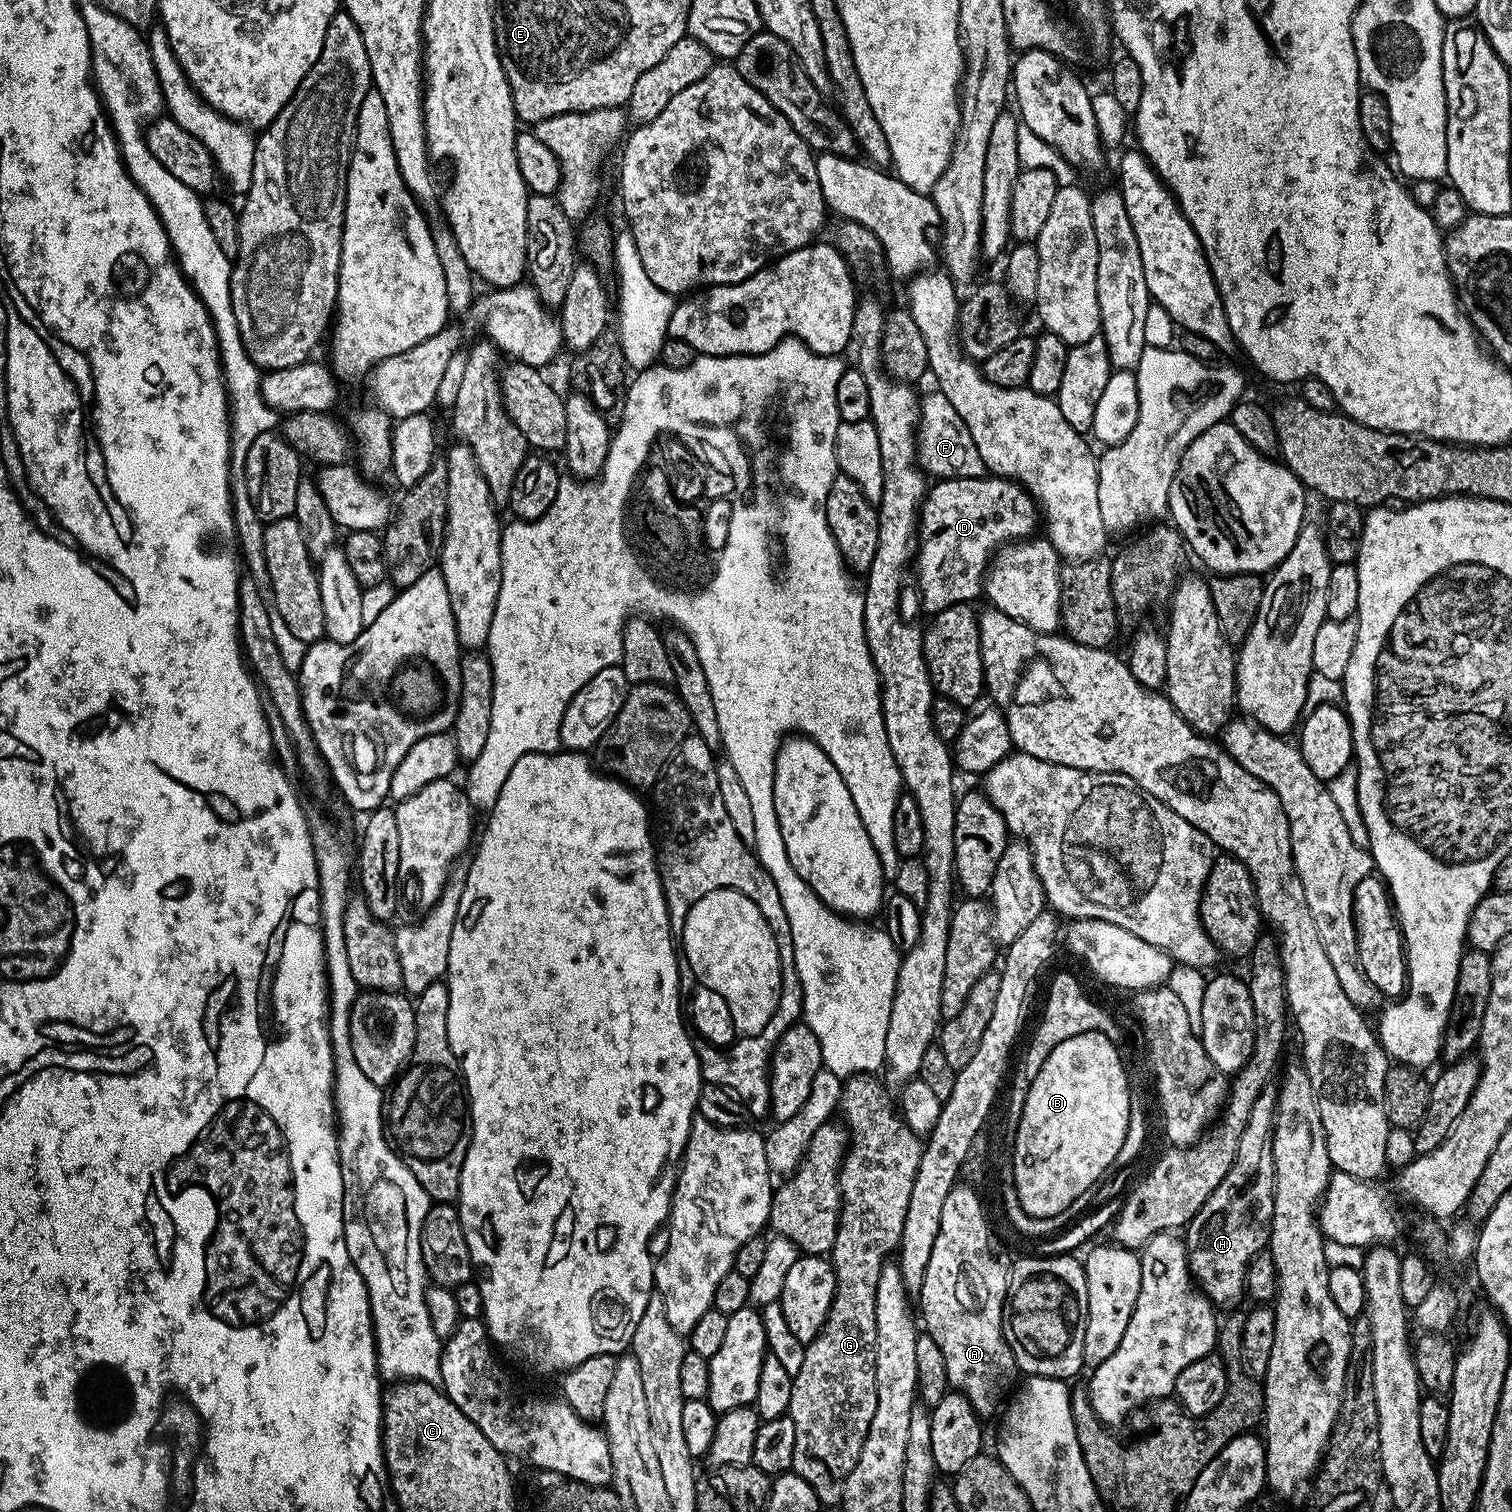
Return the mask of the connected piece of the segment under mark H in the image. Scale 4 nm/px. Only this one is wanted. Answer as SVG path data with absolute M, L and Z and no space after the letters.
M1269 1086L1263 1088L1258 1094L1258 1098L1254 1102L1254 1106L1250 1110L1250 1118L1246 1122L1246 1130L1242 1130L1242 1138L1238 1138L1238 1154L1234 1154L1234 1162L1230 1166L1230 1170L1226 1174L1226 1178L1222 1178L1222 1182L1218 1182L1218 1186L1214 1190L1214 1194L1210 1194L1210 1198L1206 1198L1206 1202L1198 1210L1198 1214L1194 1214L1194 1218L1186 1225L1186 1247L1188 1250L1188 1268L1192 1272L1192 1279L1196 1282L1196 1287L1203 1292L1206 1299L1212 1301L1217 1309L1232 1308L1240 1299L1245 1299L1246 1285L1248 1282L1248 1267L1252 1259L1259 1252L1268 1248L1268 1237L1272 1235L1272 1215L1274 1214L1274 1194L1276 1193L1276 1175L1274 1174L1274 1150L1272 1149L1272 1123L1274 1122L1274 1112L1276 1110L1276 1093L1275 1087Z

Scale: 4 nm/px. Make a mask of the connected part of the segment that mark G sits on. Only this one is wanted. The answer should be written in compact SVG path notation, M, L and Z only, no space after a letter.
M872 1074L849 1076L843 1081L840 1090L838 1112L841 1117L844 1115L845 1121L843 1120L843 1123L850 1133L850 1143L847 1152L844 1154L844 1163L840 1166L840 1221L836 1227L834 1246L830 1253L832 1269L836 1275L836 1289L834 1290L834 1298L830 1306L830 1314L826 1318L822 1330L809 1344L804 1346L802 1370L798 1370L798 1374L792 1377L790 1406L786 1413L794 1422L794 1438L796 1439L794 1442L794 1458L792 1459L791 1471L798 1473L802 1478L806 1478L806 1482L810 1482L810 1490L814 1490L814 1494L820 1499L821 1505L824 1506L828 1506L828 1504L839 1505L843 1501L846 1478L850 1474L850 1470L854 1470L854 1466L862 1454L862 1442L866 1442L866 1434L870 1430L870 1421L874 1419L874 1406L878 1406L878 1390L876 1389L876 1323L874 1322L874 1310L878 1302L878 1278L882 1274L884 1265L889 1263L891 1256L888 1255L891 1252L893 1255L900 1247L902 1226L906 1218L906 1206L910 1206L910 1190L914 1190L914 1178L918 1174L918 1162L920 1161L920 1155L924 1153L924 1144L921 1137L915 1136L907 1124L904 1123L893 1097L892 1100L888 1097L887 1090L876 1079L877 1077Z

